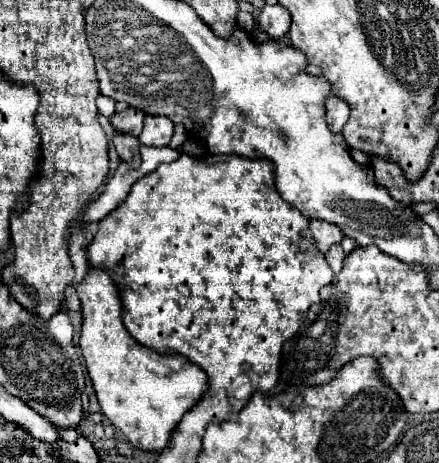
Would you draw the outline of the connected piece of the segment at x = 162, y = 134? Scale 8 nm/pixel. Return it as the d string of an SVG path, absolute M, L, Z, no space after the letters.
M146 116L144 118L144 130L138 136L140 144L146 146L166 146L172 138L174 124L166 116Z

